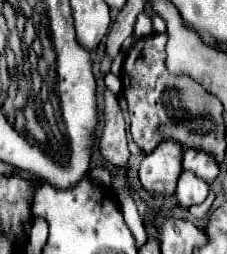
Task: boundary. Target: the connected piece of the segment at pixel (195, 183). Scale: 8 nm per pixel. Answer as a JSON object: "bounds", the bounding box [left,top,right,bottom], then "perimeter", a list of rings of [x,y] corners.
{"bounds":[177,171,209,209],"perimeter":[[[183,171],[183,175],[179,177],[179,183],[177,183],[177,203],[187,209],[191,205],[199,205],[207,199],[207,193],[209,193],[209,185],[199,179],[195,173],[191,171]]]}

